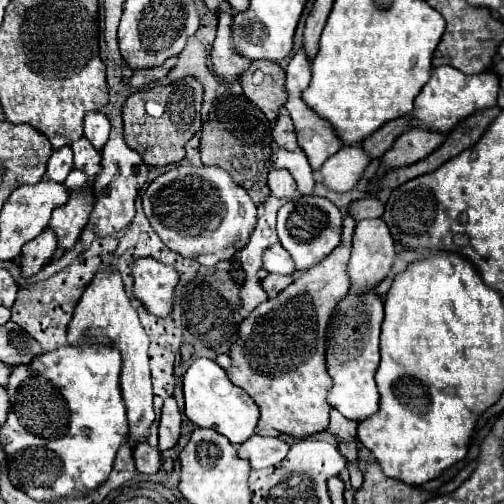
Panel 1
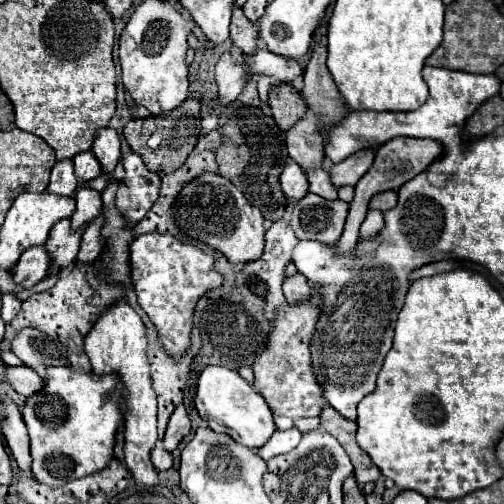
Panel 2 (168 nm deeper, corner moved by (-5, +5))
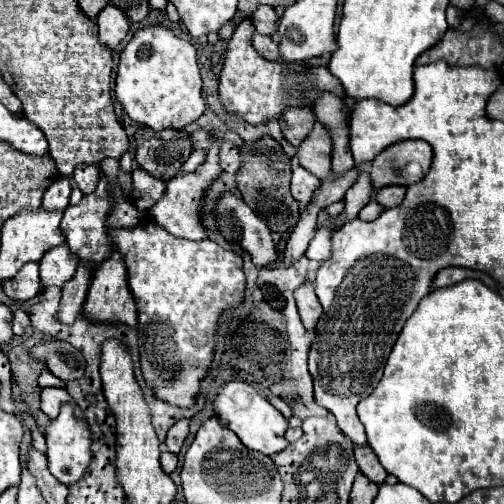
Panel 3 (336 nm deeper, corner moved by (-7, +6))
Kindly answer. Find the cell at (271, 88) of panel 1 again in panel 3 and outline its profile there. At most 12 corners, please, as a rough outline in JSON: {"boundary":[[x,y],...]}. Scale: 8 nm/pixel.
{"boundary":[[290,108],[280,118],[282,134],[294,148],[308,138],[316,116]]}

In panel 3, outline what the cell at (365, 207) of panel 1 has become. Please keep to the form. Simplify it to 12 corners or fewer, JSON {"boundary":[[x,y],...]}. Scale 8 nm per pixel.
{"boundary":[[404,186],[380,188],[374,196],[384,208],[402,204],[406,196]]}

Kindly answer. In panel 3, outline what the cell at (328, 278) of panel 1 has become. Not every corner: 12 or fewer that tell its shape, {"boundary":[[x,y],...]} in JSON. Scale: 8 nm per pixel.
{"boundary":[[424,140],[392,144],[372,160],[374,190],[416,184],[408,166],[426,176],[432,146]]}

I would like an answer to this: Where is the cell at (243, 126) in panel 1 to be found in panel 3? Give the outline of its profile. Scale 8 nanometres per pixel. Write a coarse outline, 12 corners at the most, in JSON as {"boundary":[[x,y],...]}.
{"boundary":[[276,140],[242,148],[242,200],[284,234],[300,206],[290,158]]}

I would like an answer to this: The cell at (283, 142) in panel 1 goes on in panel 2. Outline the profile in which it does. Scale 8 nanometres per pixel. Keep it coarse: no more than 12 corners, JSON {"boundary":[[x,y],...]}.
{"boundary":[[312,111],[286,131],[288,155],[320,167],[324,139]]}

